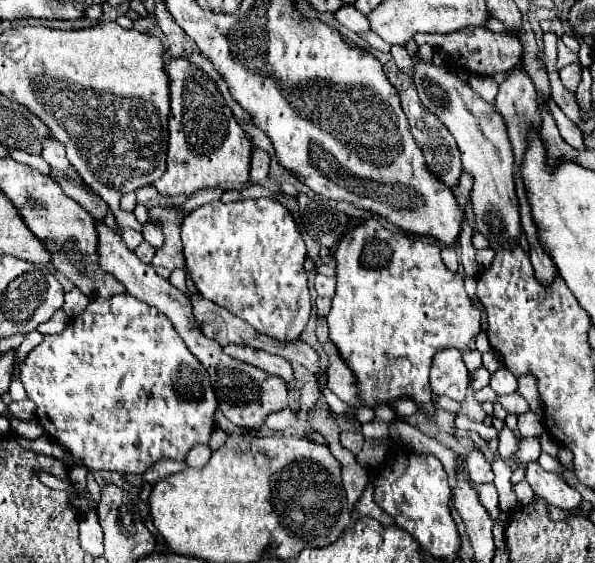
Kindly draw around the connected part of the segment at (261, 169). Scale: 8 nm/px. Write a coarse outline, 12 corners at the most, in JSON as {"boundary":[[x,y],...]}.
{"boundary":[[255,147],[251,157],[251,177],[259,183],[267,177],[267,151]]}

